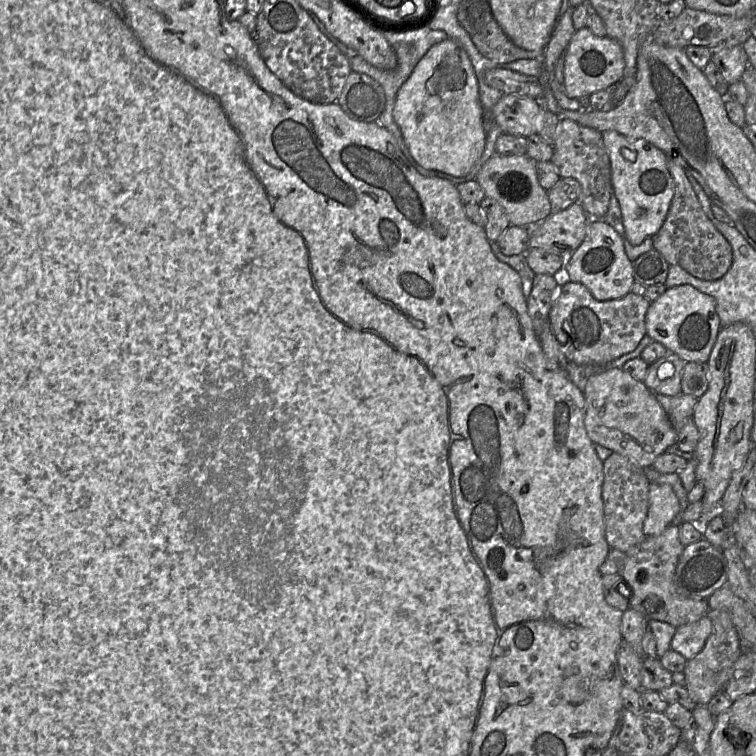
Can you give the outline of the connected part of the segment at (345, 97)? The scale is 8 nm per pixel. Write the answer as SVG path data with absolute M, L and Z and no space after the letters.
M352 71L337 103L353 120L375 122L385 107L383 88L364 73Z

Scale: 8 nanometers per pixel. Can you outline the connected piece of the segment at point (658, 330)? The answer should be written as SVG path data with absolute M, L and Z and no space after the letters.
M687 284L667 288L659 298L651 302L645 324L646 334L650 338L685 362L707 362L722 328L715 298Z

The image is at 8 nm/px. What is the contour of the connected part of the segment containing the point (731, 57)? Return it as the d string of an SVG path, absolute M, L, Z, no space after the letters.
M742 45L721 47L711 51L711 60L728 84L741 80L749 65L748 56Z

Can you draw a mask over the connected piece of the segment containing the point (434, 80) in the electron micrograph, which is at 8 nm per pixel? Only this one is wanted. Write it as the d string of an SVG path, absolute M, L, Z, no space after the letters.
M446 39L421 58L397 92L393 119L411 159L421 168L463 177L475 167L486 145L486 122L474 67L456 41Z

